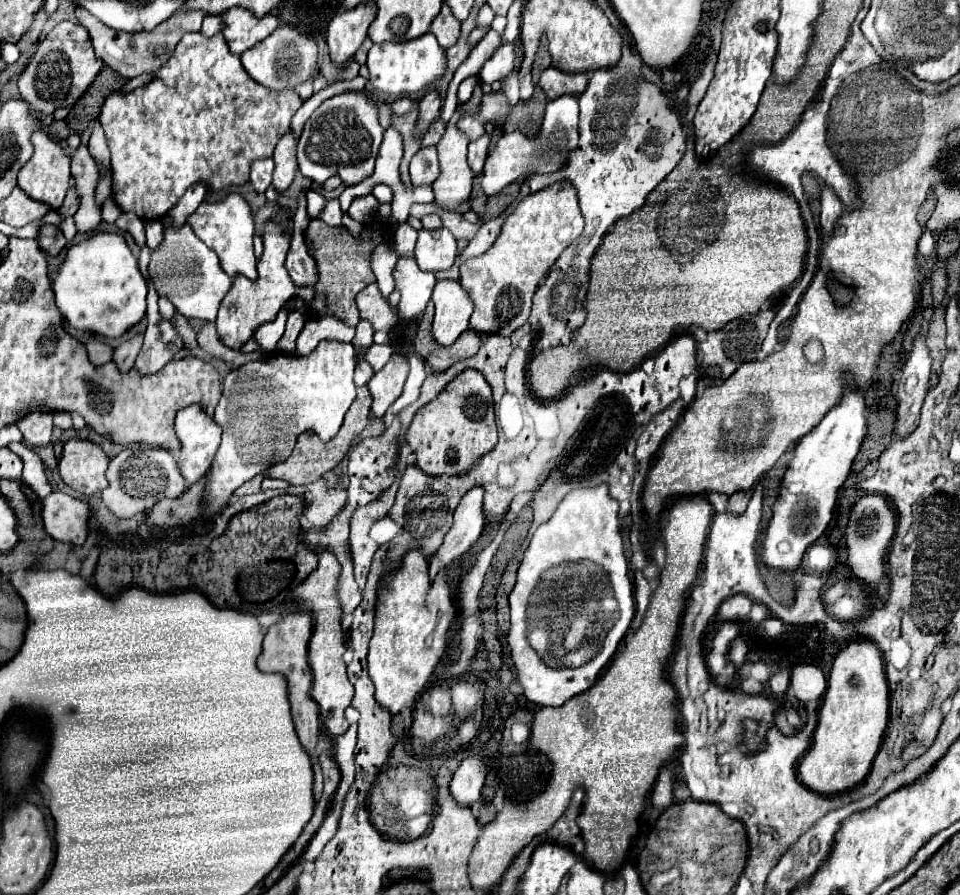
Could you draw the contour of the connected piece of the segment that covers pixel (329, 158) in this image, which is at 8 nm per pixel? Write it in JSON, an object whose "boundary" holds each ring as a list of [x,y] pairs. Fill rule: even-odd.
{"boundary":[[[347,91],[347,93],[335,95],[327,101],[323,101],[319,107],[331,109],[331,121],[327,119],[325,113],[315,113],[311,117],[311,121],[305,125],[303,135],[297,143],[299,171],[315,183],[323,183],[331,175],[339,175],[343,179],[343,183],[347,183],[347,185],[361,183],[365,177],[369,177],[373,173],[379,143],[383,141],[385,129],[379,125],[377,103],[371,97],[367,97],[365,93]],[[329,129],[331,129],[331,147],[325,141],[325,139],[329,139]]]}

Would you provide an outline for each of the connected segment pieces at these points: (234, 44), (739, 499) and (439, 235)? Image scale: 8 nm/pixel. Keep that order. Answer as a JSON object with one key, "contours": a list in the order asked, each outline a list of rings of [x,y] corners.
{"contours":[[[[233,7],[221,15],[215,15],[215,19],[221,23],[219,31],[227,39],[229,49],[235,55],[251,49],[255,43],[271,35],[279,25],[275,15],[265,15],[263,19],[257,19],[245,7]]],[[[739,491],[739,493],[731,495],[729,503],[727,503],[727,511],[731,515],[743,515],[743,511],[747,509],[749,499],[751,499],[751,491]]],[[[435,229],[419,231],[417,239],[417,265],[423,271],[443,271],[449,269],[457,259],[457,239],[451,235],[449,229]]]]}

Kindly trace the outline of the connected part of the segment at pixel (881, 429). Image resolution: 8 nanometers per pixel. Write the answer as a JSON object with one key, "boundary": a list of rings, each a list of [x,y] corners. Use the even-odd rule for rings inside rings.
{"boundary":[[[881,411],[877,415],[871,413],[867,423],[869,429],[854,460],[851,474],[862,471],[873,459],[879,459],[883,449],[889,447],[893,439],[893,411]]]}

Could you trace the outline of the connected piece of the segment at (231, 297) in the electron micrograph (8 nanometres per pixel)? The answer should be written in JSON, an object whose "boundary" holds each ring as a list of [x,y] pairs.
{"boundary":[[[283,209],[275,219],[271,219],[265,225],[265,235],[263,235],[265,249],[263,249],[263,255],[257,263],[259,279],[249,281],[247,277],[237,275],[233,279],[231,291],[225,295],[225,299],[219,307],[219,315],[215,319],[217,335],[219,335],[221,343],[231,349],[241,349],[253,337],[253,333],[259,325],[275,321],[277,313],[291,297],[300,297],[307,304],[310,304],[314,298],[313,287],[297,287],[285,269],[285,259],[287,259],[287,251],[289,251],[289,235],[283,231],[283,227],[287,223],[285,213],[287,213],[287,209]]]}

